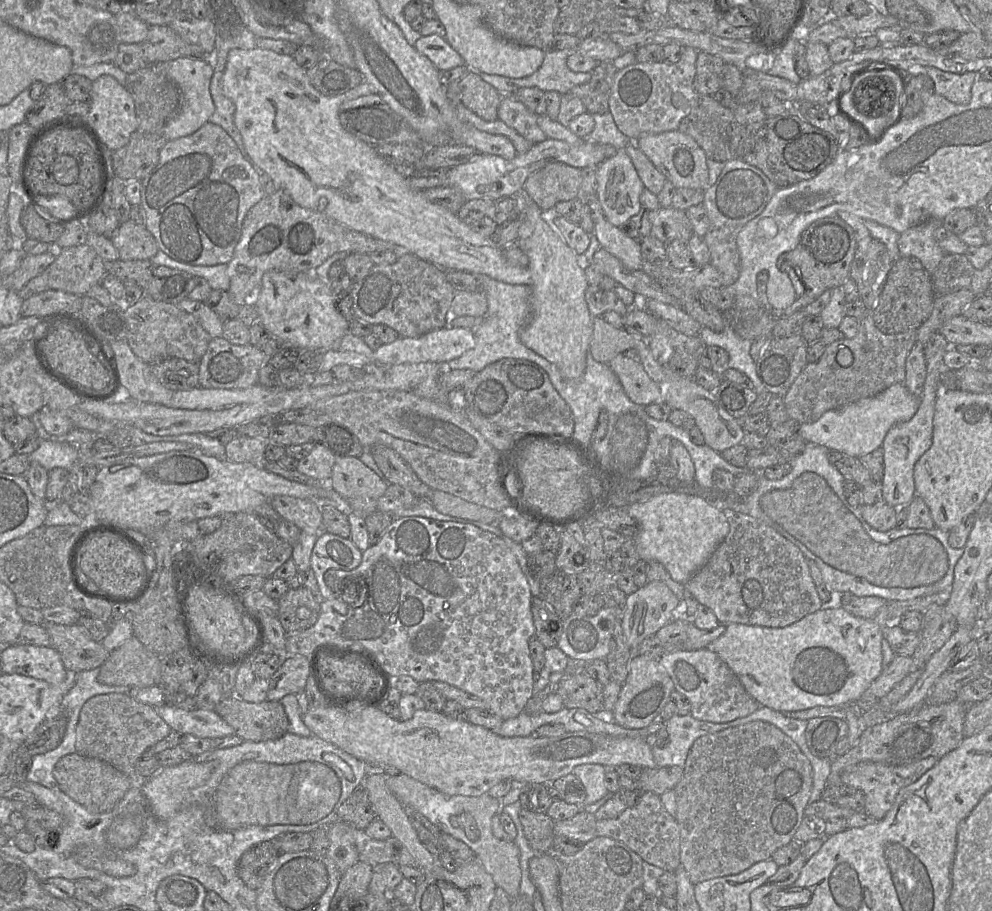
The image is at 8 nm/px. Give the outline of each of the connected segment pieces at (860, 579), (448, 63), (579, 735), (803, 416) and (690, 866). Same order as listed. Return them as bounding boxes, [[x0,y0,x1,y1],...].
[[708,443,964,602],[414,34,465,71],[297,692,657,797],[784,311,916,424],[674,721,813,885]]

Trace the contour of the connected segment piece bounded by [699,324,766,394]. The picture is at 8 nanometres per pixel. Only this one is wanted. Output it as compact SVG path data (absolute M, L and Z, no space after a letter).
M728 324L721 332L702 327L699 337L706 346L718 346L725 349L729 354L727 367L744 373L751 380L757 394L766 390L756 372L756 362L750 355L752 340L741 338Z

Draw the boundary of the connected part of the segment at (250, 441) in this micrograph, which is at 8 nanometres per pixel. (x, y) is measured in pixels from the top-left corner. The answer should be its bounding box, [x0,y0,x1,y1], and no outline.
[226,436,268,466]

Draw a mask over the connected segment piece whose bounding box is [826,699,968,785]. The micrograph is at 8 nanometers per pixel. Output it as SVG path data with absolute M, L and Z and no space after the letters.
M957 699L938 705L922 704L910 712L867 727L857 744L846 754L832 760L826 785L844 785L841 782L842 772L861 762L899 766L928 757L942 758L956 749L964 739L963 726L967 710L968 705Z

